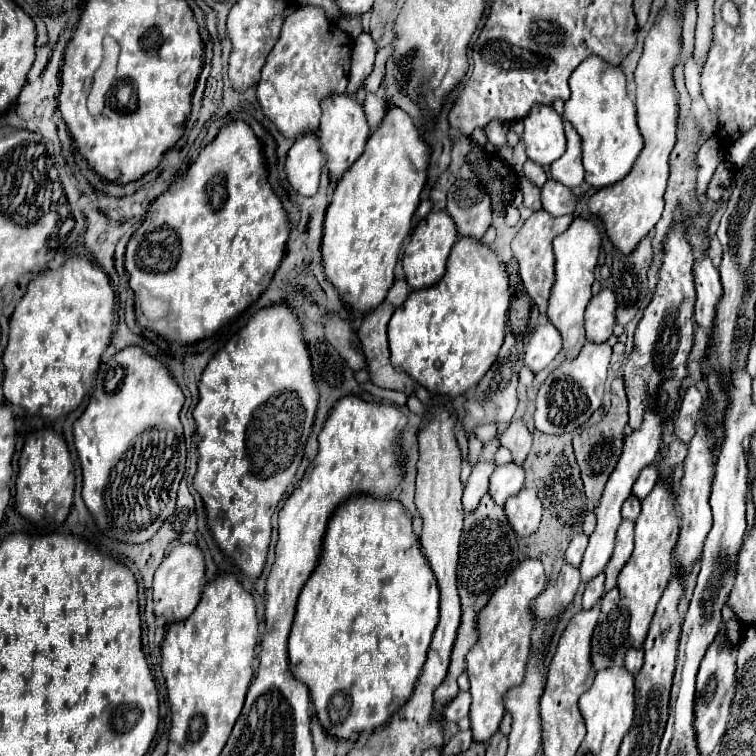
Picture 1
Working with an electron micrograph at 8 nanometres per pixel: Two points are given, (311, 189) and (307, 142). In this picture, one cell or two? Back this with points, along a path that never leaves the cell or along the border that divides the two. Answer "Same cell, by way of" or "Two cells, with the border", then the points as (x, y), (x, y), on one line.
Same cell, by way of (303, 180)

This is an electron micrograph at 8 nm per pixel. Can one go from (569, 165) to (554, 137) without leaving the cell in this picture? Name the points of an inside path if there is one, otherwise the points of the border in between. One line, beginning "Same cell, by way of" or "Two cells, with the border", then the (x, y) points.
Two cells, with the border (549, 167), (566, 151), (564, 122)

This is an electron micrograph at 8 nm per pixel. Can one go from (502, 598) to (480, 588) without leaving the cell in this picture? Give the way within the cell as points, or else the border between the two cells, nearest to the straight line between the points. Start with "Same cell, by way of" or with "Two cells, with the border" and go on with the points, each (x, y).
Two cells, with the border (477, 630), (477, 615), (483, 610), (490, 596), (500, 586), (505, 584), (507, 577), (520, 563)

